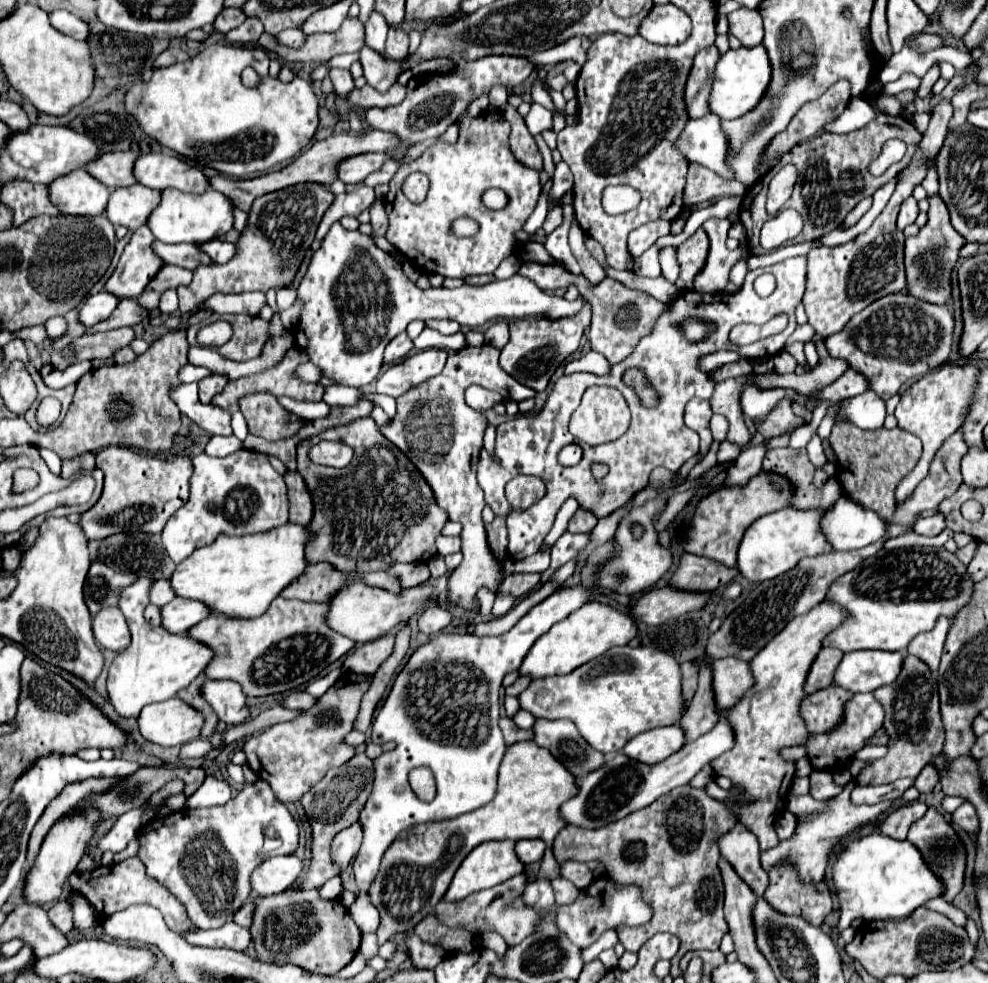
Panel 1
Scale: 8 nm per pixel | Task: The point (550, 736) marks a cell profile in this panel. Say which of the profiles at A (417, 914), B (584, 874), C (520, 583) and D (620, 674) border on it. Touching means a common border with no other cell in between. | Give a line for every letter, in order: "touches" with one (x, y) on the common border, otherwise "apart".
A: touches (555, 757)
B: apart
C: apart
D: touches (577, 730)

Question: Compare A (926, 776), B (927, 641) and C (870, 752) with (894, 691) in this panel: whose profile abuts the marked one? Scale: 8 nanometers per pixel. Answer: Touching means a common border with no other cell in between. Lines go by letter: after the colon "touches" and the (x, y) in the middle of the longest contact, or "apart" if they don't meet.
A: touches (922, 769)
B: touches (923, 662)
C: touches (879, 757)

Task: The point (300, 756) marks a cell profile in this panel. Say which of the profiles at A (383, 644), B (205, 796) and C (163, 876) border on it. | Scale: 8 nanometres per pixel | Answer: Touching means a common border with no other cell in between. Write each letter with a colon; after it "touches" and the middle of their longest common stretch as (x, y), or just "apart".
A: touches (357, 673)
B: apart
C: touches (272, 791)

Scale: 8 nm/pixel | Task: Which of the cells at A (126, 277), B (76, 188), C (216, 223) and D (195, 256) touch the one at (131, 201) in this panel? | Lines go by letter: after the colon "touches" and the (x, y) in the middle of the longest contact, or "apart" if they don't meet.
A: touches (140, 227)
B: touches (108, 200)
C: touches (156, 208)
D: apart

